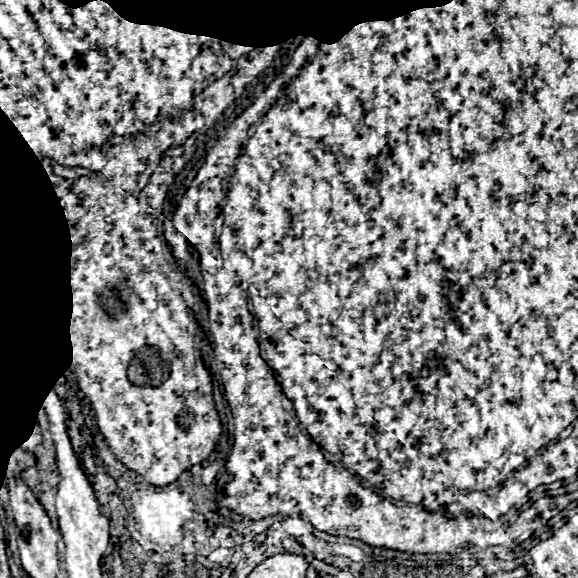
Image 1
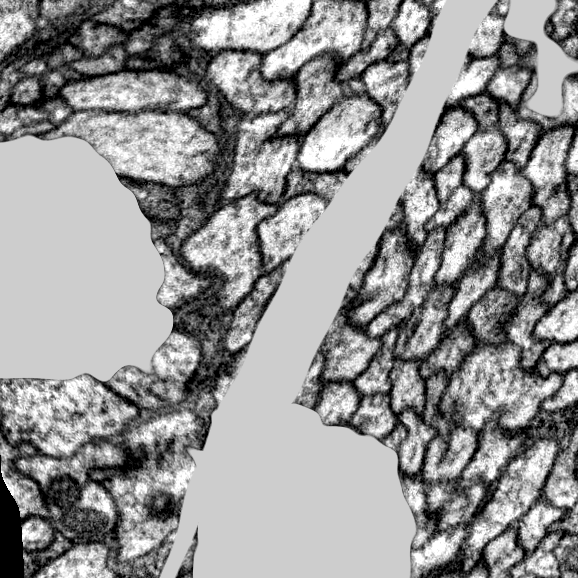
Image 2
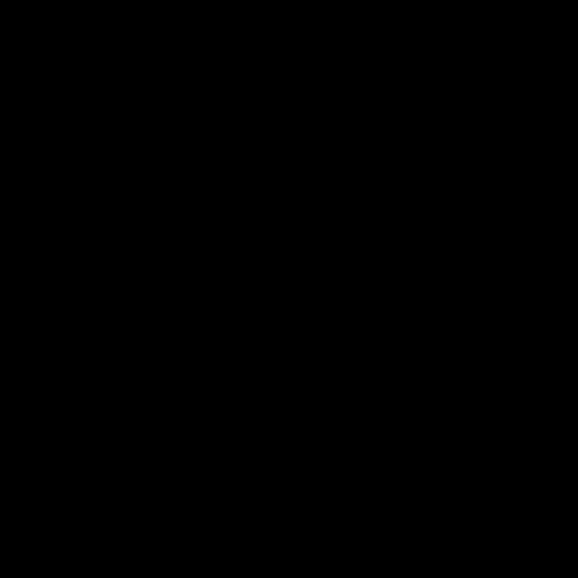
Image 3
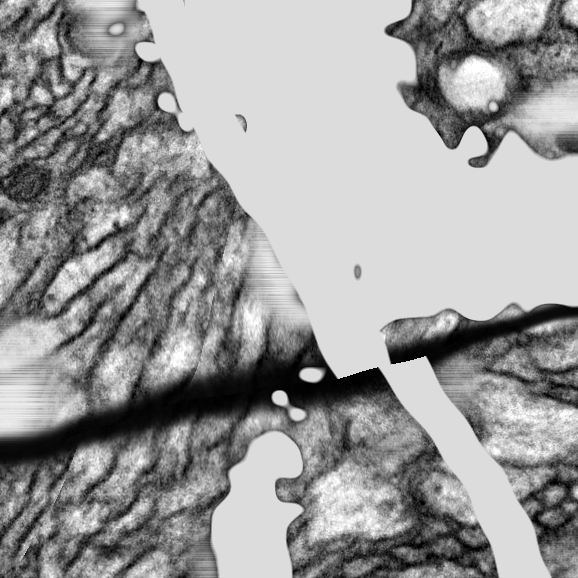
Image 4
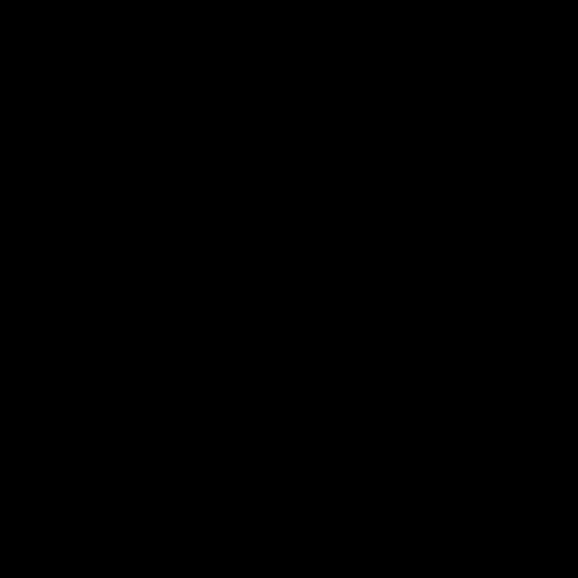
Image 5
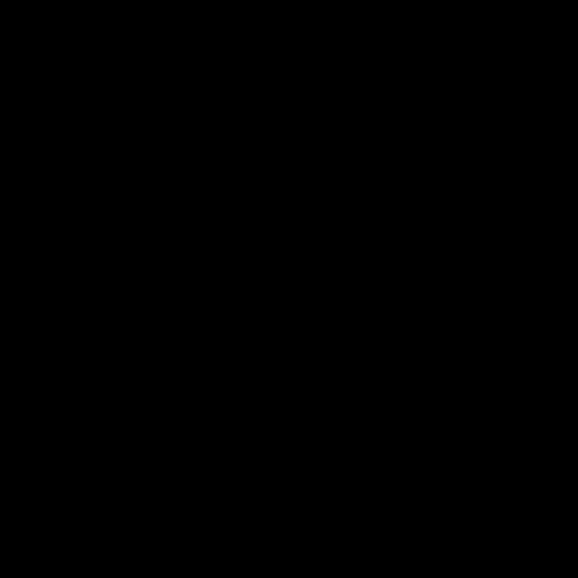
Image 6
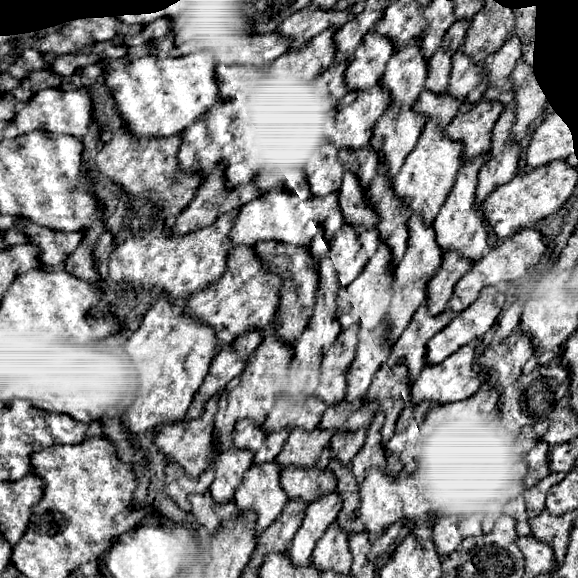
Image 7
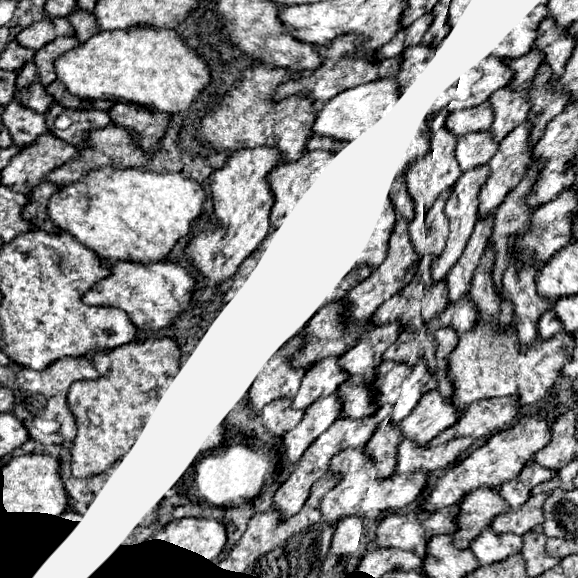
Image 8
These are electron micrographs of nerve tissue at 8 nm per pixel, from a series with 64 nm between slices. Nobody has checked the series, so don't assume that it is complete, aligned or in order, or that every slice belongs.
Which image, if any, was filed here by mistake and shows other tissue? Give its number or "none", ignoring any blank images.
1

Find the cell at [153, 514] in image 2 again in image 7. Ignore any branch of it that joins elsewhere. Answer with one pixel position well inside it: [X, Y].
[87, 486]

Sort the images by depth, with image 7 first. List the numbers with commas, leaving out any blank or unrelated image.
7, 4, 8, 2

